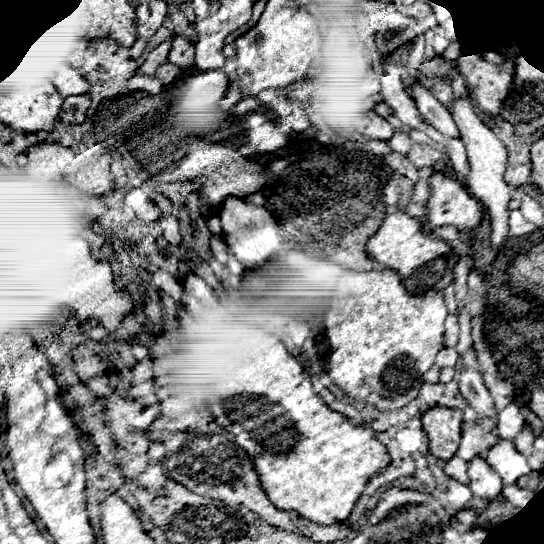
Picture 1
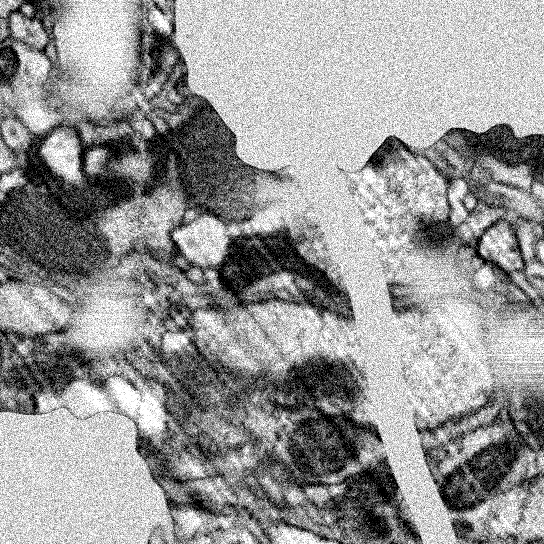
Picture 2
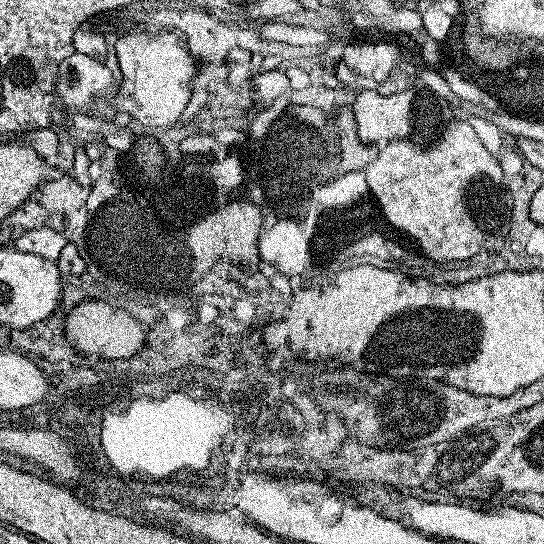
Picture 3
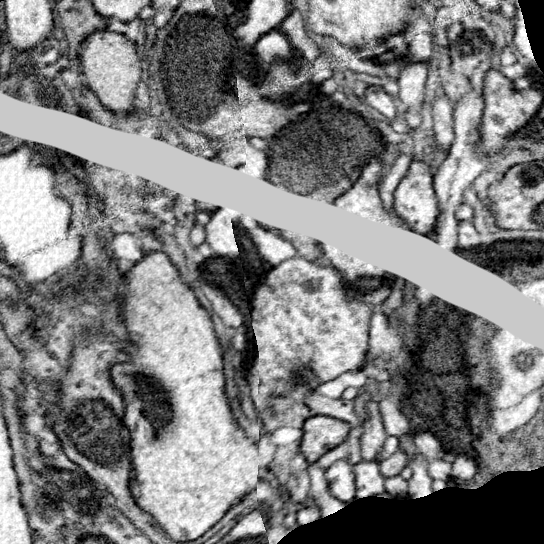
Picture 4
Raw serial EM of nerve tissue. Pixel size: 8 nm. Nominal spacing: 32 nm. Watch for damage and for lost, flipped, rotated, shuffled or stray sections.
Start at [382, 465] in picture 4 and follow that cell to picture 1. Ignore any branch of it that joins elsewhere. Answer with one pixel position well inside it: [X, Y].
[524, 444]

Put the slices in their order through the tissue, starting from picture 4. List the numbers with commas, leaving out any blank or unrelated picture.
4, 2, 1, 3

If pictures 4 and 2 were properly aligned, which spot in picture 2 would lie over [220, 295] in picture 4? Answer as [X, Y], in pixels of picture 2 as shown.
[258, 280]

